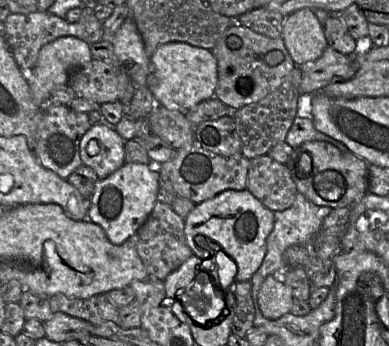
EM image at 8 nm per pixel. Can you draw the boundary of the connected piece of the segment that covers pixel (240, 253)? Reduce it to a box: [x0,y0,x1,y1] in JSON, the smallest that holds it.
[185,190,274,281]

